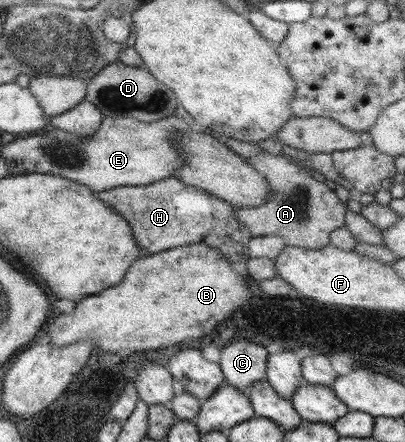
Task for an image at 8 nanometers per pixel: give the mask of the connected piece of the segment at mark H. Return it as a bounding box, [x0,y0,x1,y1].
[96,176,253,263]

